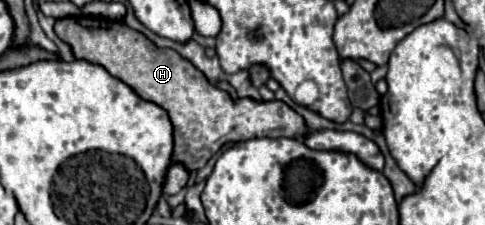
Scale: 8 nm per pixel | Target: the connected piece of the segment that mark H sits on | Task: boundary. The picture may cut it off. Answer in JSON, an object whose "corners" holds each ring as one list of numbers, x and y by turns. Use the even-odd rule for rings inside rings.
{"corners":[[78,16,60,18,54,32,70,44,74,58,88,60,104,66,114,78,128,84,142,100,162,106,174,126,174,152,172,164,182,164,188,172,202,168,224,144,250,140,250,138,304,138,306,124,284,102,254,102,250,98,230,100,226,92,212,86,206,76,196,70,188,60,170,48,156,48,146,36,128,28,118,20,104,20],[208,158,208,160,206,160]]}

